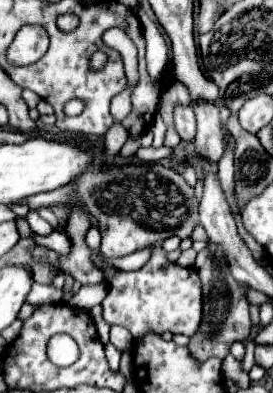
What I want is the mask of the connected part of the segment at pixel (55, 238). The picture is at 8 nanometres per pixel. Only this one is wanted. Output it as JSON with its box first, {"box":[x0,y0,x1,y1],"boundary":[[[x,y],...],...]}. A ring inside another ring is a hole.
{"box":[36,231,72,257],"boundary":[[[52,231],[48,237],[36,235],[36,243],[38,243],[38,245],[44,245],[44,247],[48,247],[48,249],[54,249],[54,251],[56,251],[58,255],[62,255],[62,257],[70,255],[70,251],[72,251],[72,239],[70,239],[70,235],[64,233],[64,231]]]}

